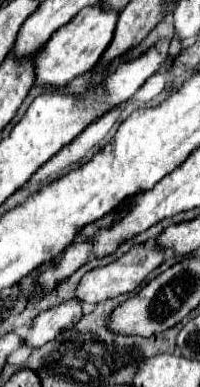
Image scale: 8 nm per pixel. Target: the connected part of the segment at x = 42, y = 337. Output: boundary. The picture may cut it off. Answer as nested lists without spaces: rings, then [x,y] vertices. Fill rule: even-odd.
[[[66,301],[62,305],[56,305],[32,321],[32,331],[22,339],[24,345],[38,349],[52,341],[60,331],[74,327],[82,315],[82,305],[76,301]]]

